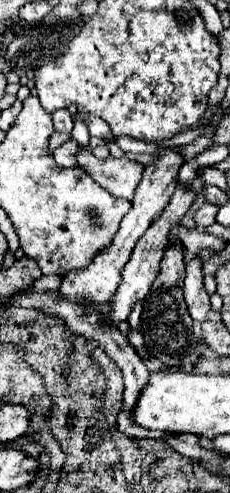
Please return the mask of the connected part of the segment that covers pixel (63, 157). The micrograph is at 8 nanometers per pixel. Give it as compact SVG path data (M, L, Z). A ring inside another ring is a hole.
M69 140L69 142L61 144L61 146L53 152L53 158L55 158L55 162L57 162L59 166L63 166L63 168L67 168L67 166L77 166L77 162L75 162L77 150L79 150L77 142L75 142L75 140Z

